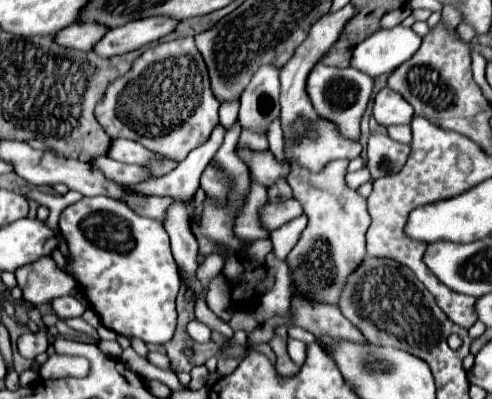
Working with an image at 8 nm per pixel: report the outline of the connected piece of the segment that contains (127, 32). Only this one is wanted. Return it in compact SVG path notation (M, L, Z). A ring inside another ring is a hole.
M153 16L153 18L127 22L125 26L111 28L95 44L95 52L101 58L111 58L117 54L127 54L131 50L139 50L139 48L171 34L177 28L177 24L179 24L179 20L167 18L167 16Z

